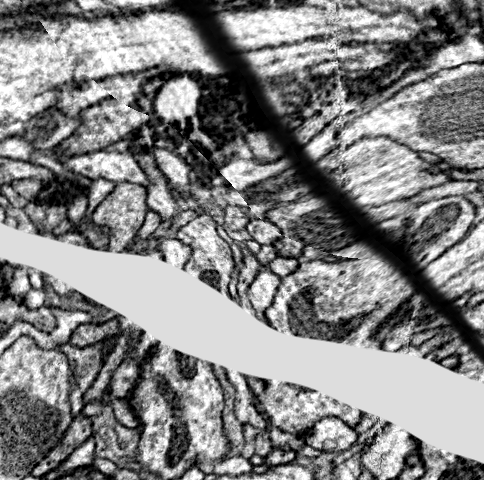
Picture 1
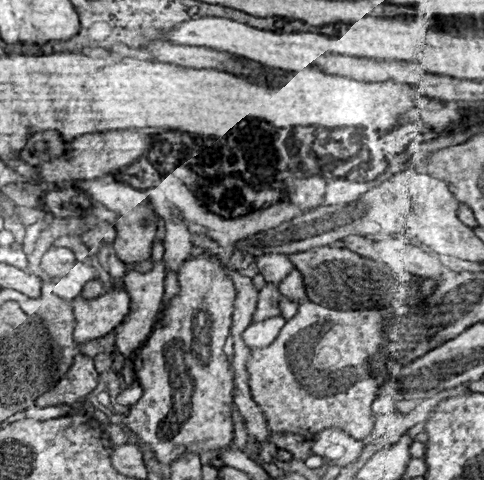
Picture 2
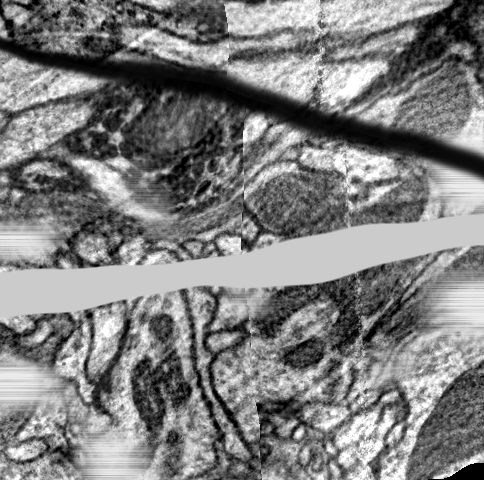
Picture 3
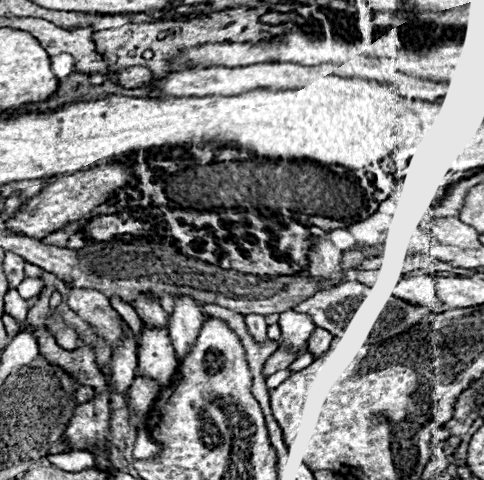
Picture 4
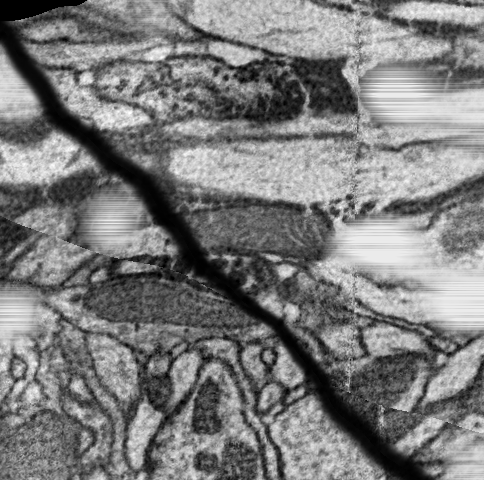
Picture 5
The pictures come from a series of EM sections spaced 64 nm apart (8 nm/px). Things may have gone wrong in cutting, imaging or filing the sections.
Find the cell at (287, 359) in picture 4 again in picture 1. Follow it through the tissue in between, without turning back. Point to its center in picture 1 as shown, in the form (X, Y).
(269, 253)

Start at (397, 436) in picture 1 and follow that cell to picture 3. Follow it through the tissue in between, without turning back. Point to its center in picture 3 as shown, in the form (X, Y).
(365, 423)

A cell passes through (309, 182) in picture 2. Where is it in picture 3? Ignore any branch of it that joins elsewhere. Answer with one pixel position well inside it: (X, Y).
(252, 128)

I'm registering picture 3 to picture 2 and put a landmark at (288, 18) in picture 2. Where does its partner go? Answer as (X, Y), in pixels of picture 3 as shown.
(208, 22)

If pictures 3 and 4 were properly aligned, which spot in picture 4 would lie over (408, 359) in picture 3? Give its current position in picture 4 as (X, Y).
(483, 442)

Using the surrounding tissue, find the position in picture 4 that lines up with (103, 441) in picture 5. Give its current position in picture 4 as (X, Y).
(95, 402)

